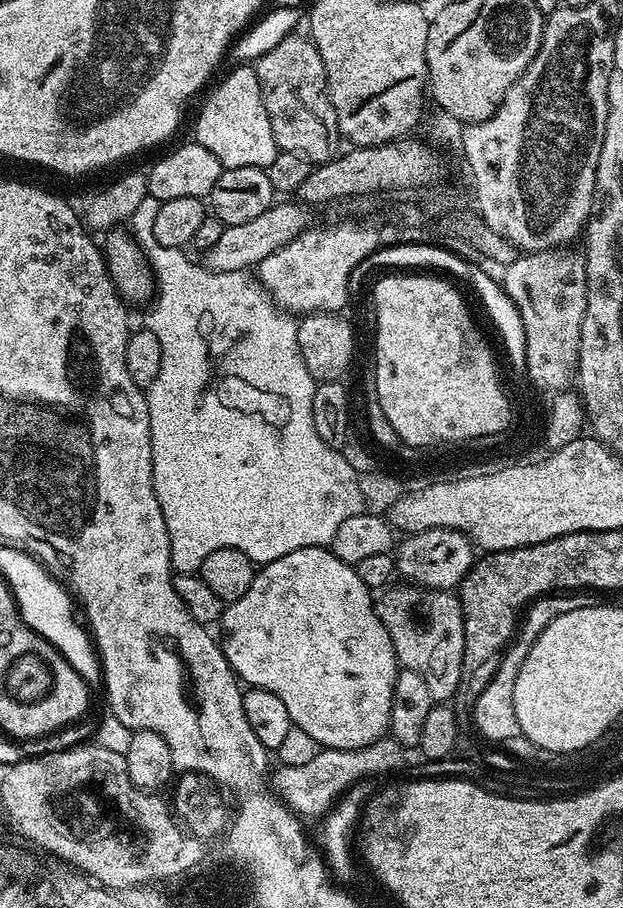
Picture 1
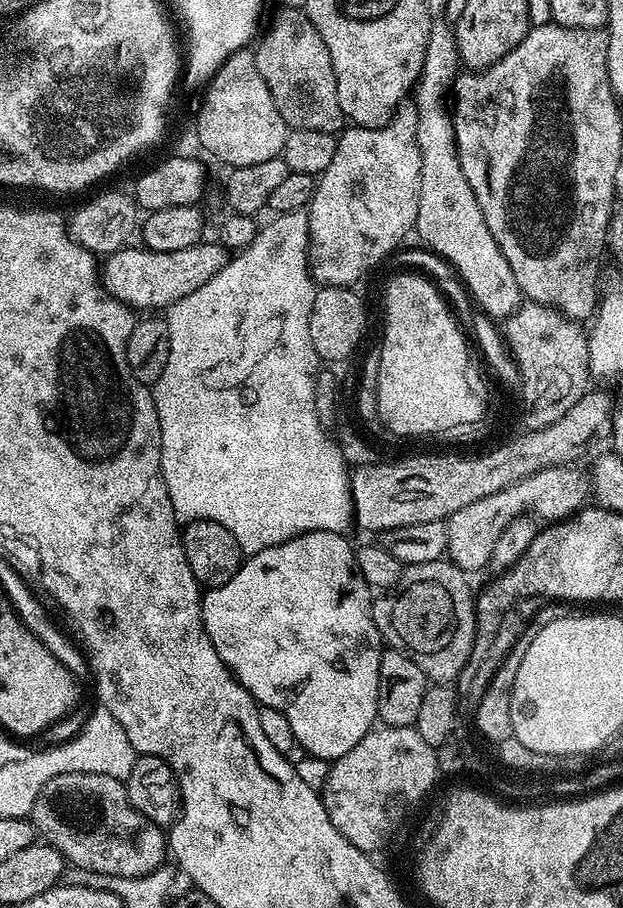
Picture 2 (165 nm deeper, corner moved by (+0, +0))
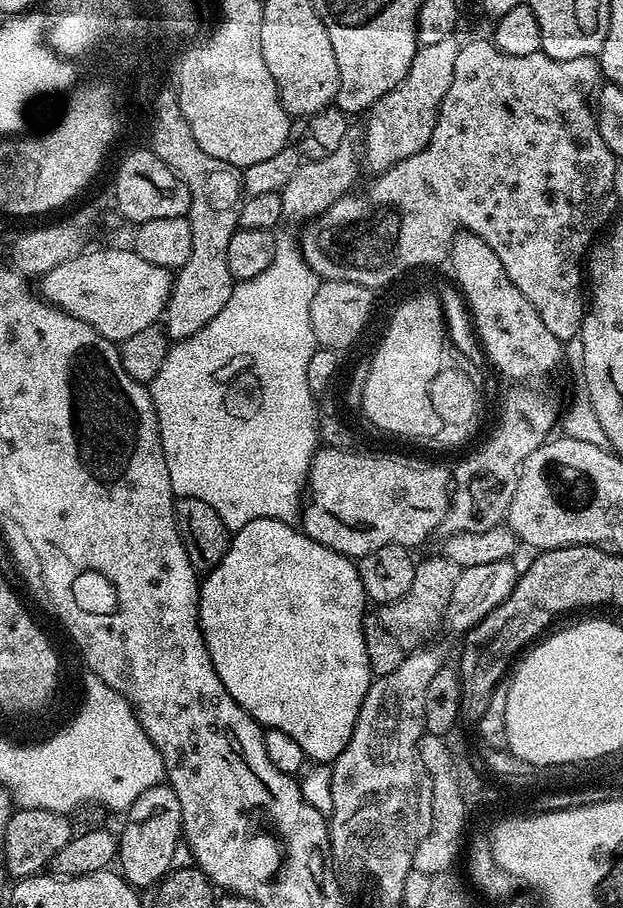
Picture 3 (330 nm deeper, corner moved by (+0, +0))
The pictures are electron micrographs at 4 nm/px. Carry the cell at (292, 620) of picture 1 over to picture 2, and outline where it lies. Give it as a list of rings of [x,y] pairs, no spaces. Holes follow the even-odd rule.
[[[307,532],[296,536],[293,540],[282,542],[278,546],[270,546],[261,552],[251,553],[241,563],[238,574],[217,588],[207,589],[200,602],[200,613],[206,634],[210,642],[218,650],[218,658],[227,666],[232,675],[248,693],[255,698],[257,705],[278,710],[278,714],[286,714],[286,722],[290,722],[290,730],[294,730],[297,745],[310,756],[317,756],[329,762],[342,758],[346,750],[354,750],[358,742],[367,732],[372,731],[377,723],[376,707],[378,706],[378,662],[382,651],[380,631],[372,617],[373,589],[360,576],[356,568],[356,553],[353,545],[348,545],[347,535],[339,532]]]

